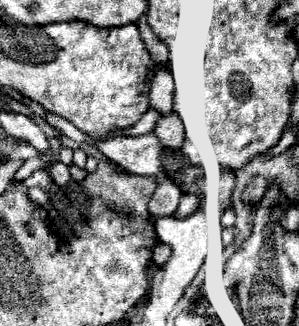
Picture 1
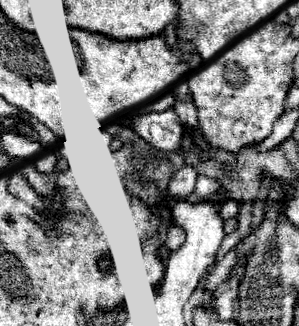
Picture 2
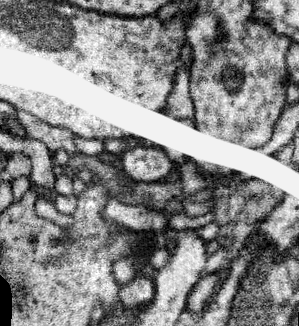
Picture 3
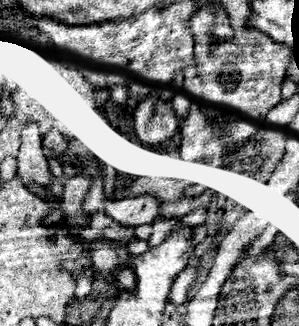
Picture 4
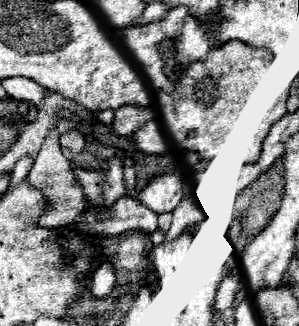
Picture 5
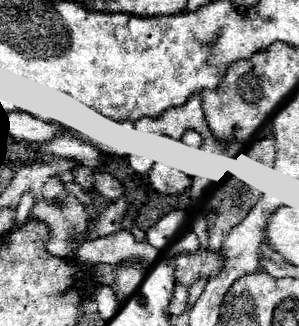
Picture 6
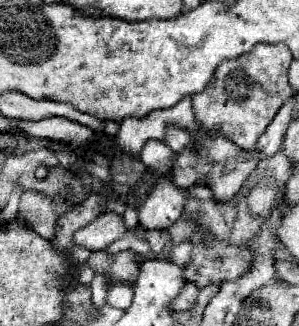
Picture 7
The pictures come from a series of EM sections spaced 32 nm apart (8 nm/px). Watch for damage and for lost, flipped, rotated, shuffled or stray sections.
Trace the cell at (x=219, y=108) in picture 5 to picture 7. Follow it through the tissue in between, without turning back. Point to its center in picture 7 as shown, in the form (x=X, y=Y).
(x=244, y=96)

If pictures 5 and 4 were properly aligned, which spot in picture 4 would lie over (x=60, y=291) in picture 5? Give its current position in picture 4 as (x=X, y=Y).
(x=56, y=290)

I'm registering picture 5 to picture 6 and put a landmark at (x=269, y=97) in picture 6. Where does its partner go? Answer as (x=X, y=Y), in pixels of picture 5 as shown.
(x=229, y=98)

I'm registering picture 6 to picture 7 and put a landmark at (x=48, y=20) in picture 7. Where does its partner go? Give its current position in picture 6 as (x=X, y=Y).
(x=59, y=14)

